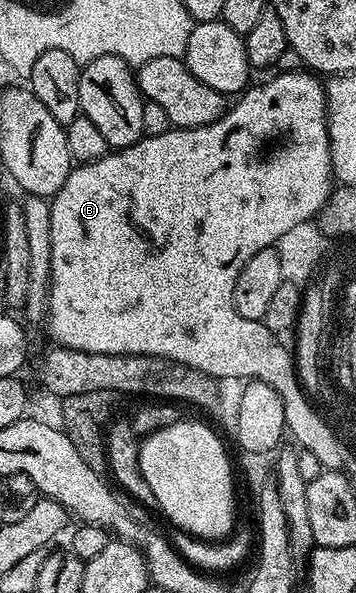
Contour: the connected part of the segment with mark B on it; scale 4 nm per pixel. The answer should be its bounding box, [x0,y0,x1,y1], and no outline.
[45,69,333,381]

